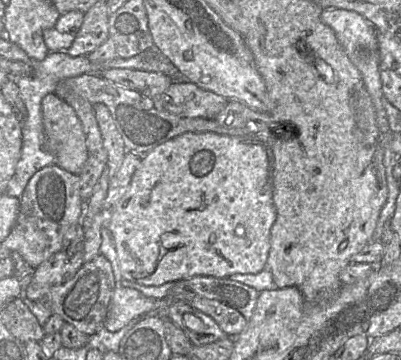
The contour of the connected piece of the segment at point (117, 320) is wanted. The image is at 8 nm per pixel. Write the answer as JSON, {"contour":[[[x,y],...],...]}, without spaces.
{"contour":[[[117,285],[111,297],[104,328],[116,332],[131,320],[157,310],[166,309],[172,300],[147,297],[134,288]]]}

